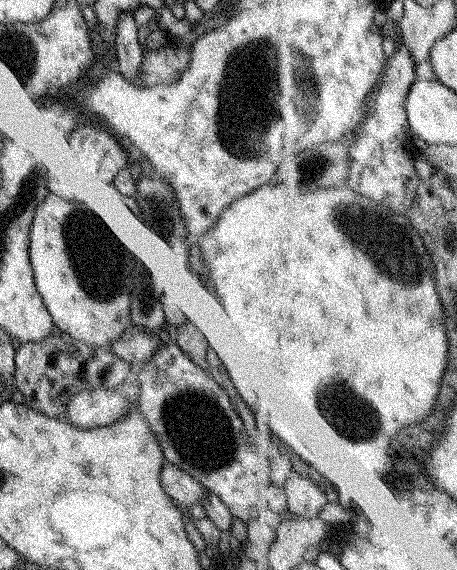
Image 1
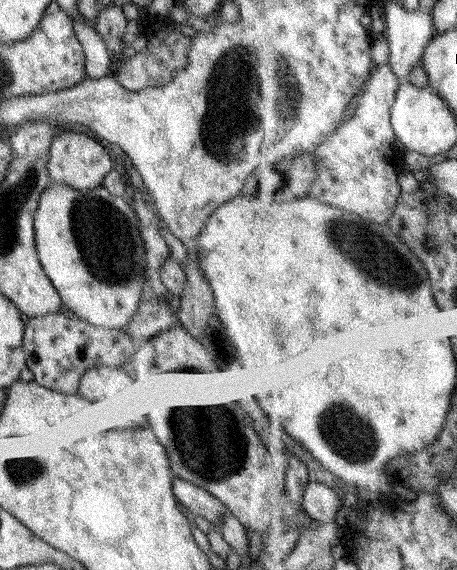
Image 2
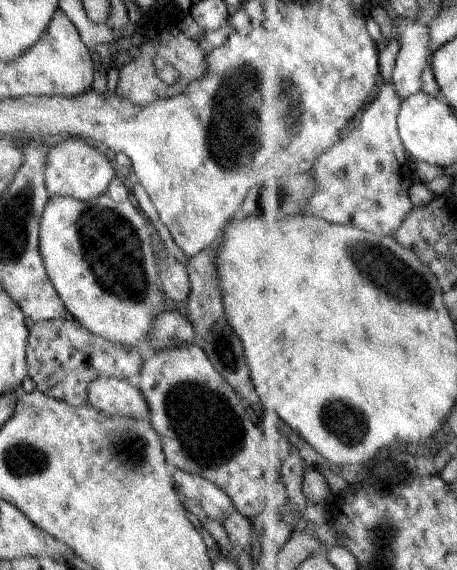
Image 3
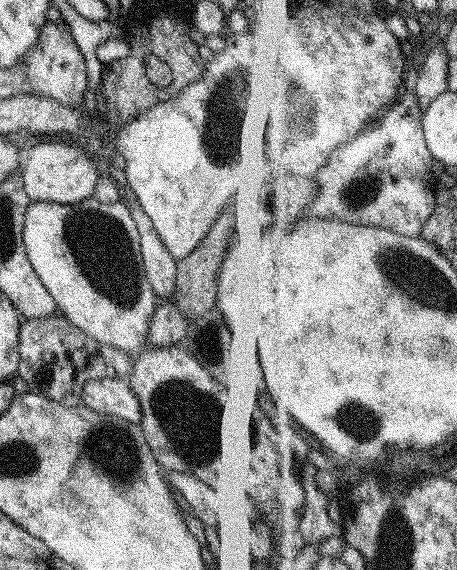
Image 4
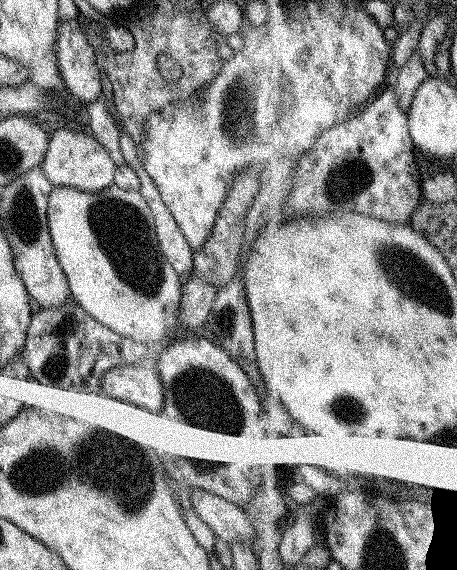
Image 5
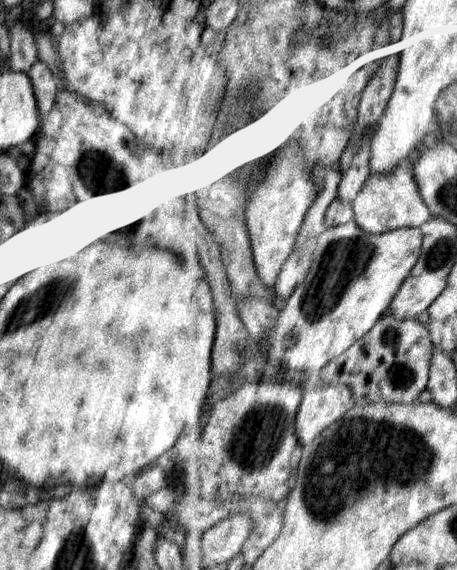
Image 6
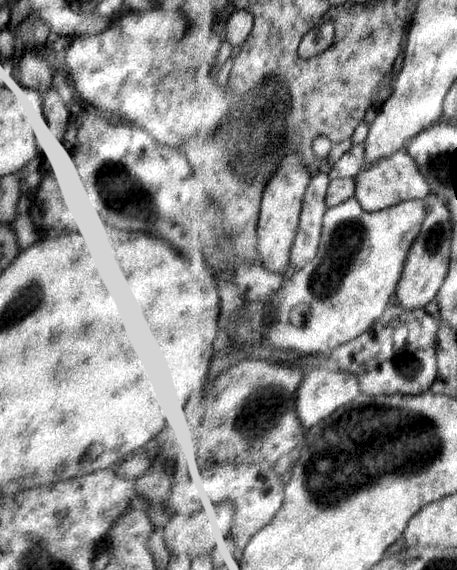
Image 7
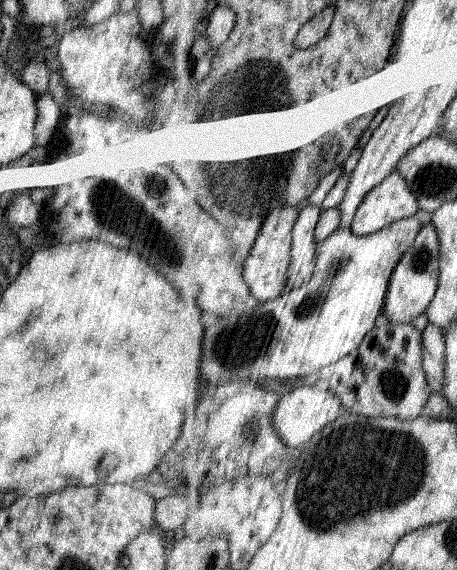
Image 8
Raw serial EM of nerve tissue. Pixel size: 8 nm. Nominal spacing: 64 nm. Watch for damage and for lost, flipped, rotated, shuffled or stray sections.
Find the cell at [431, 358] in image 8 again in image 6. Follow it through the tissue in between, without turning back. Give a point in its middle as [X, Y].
[442, 381]

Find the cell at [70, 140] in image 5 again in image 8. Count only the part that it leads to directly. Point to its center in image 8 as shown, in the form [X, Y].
[381, 206]

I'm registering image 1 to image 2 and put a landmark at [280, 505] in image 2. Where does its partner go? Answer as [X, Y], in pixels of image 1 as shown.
[266, 500]

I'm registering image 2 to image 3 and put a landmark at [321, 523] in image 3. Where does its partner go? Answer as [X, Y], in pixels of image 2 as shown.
[327, 539]

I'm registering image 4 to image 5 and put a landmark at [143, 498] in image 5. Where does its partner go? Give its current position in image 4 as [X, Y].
[135, 485]

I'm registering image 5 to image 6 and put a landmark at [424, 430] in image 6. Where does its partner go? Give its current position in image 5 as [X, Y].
[30, 439]

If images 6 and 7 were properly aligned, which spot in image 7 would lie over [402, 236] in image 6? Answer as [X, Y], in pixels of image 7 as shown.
[404, 209]

